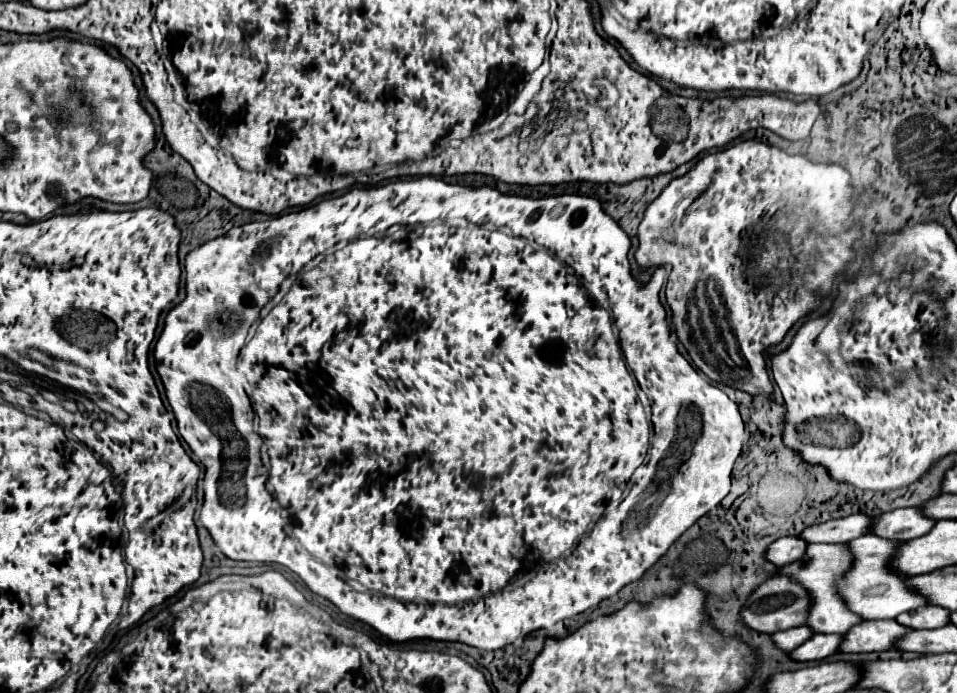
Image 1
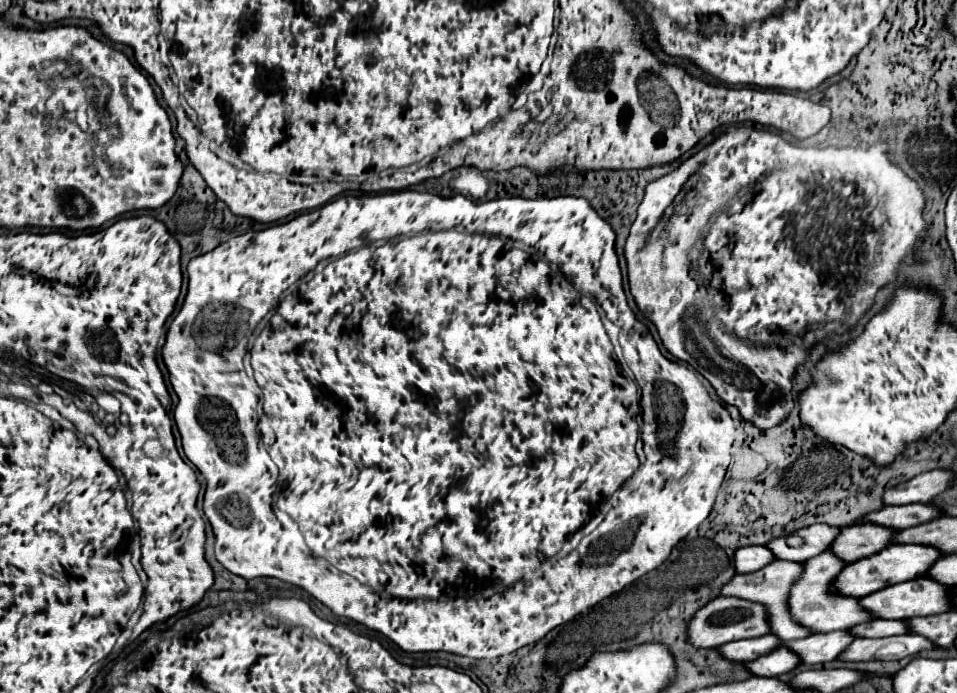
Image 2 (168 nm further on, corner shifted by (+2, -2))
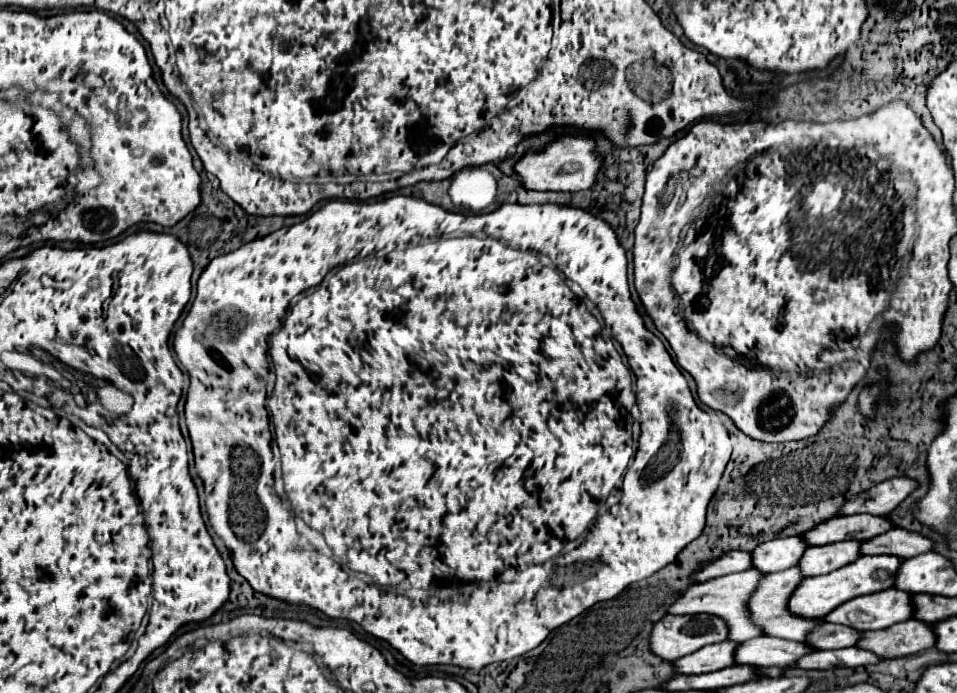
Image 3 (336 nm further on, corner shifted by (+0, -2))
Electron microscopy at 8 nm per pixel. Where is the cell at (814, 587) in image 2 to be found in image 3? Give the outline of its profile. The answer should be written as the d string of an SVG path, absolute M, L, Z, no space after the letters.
M794 566L794 568L788 568L784 572L766 574L758 582L758 588L754 590L754 596L750 596L750 600L748 600L748 610L750 610L750 618L754 620L754 624L758 624L758 628L762 628L764 636L774 636L774 638L802 642L806 638L806 634L816 624L822 622L822 620L808 620L808 618L800 618L800 616L792 616L790 614L788 598L794 592L794 588L800 584L800 580L802 580L802 574L800 574L798 566Z

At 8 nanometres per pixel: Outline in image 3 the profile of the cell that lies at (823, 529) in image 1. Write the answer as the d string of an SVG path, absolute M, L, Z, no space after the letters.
M790 536L790 538L776 538L770 542L762 542L752 550L754 566L762 574L770 572L782 572L786 568L792 568L798 564L800 556L804 554L806 544L802 542L800 536Z

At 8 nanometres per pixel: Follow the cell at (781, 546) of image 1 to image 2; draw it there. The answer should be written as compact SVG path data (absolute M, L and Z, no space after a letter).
M744 546L736 550L736 572L738 574L750 574L758 568L764 568L774 560L772 552L768 552L768 546Z

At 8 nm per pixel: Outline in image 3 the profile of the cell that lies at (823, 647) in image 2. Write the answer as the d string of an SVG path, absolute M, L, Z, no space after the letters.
M758 636L754 640L746 640L736 646L734 660L736 664L746 666L788 666L794 664L804 654L814 652L806 644L790 642L782 638L770 638L770 636Z

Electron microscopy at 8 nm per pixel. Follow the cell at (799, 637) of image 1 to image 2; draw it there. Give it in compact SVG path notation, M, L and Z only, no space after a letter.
M766 634L760 638L748 638L748 640L738 640L738 642L728 642L724 646L720 646L720 654L728 660L742 660L742 662L750 662L756 660L758 656L766 656L772 650L776 650L782 644L782 640L778 636Z

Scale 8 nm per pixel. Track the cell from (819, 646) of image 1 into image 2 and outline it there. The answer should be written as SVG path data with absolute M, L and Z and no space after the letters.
M776 648L774 652L770 652L768 656L760 656L758 660L748 662L748 670L756 676L780 676L786 674L790 670L794 670L796 666L800 666L800 656L796 658L796 652L792 652L790 648Z

